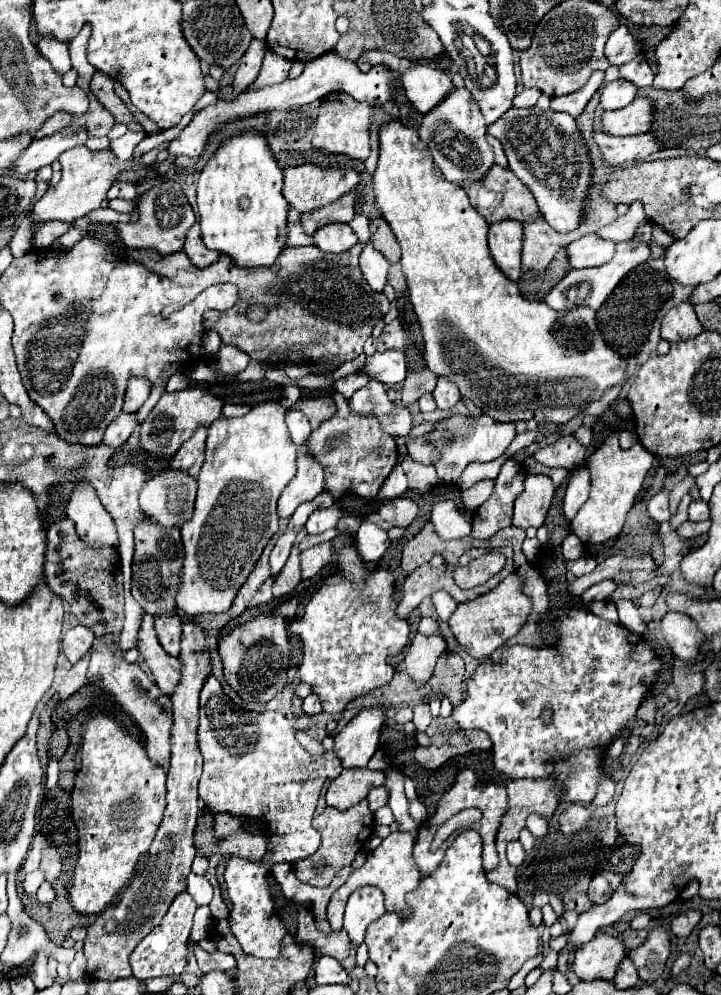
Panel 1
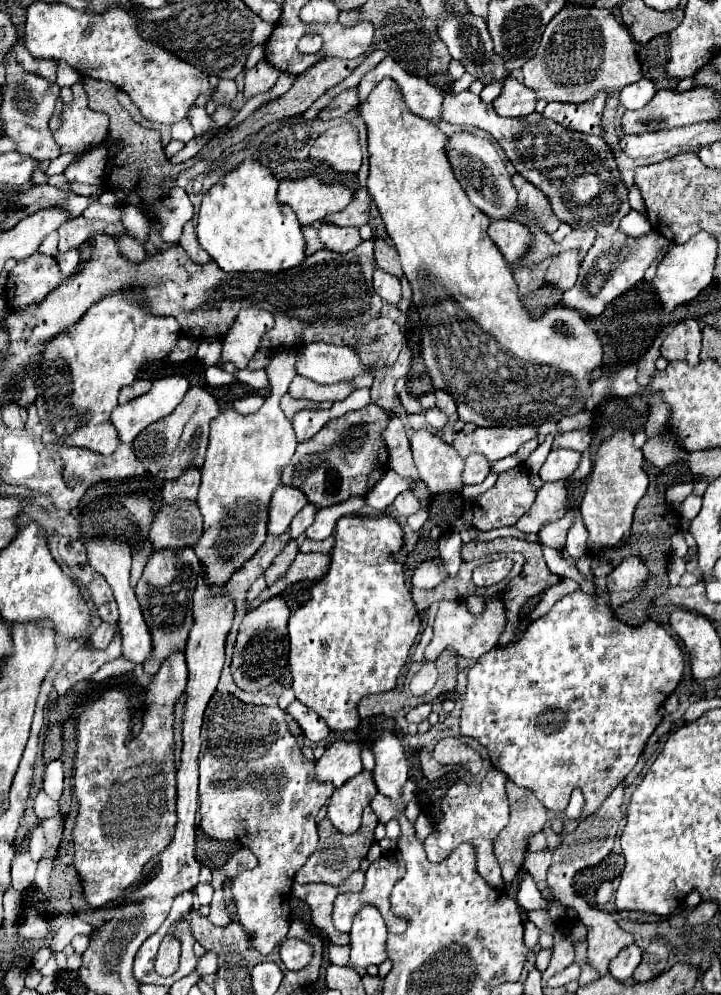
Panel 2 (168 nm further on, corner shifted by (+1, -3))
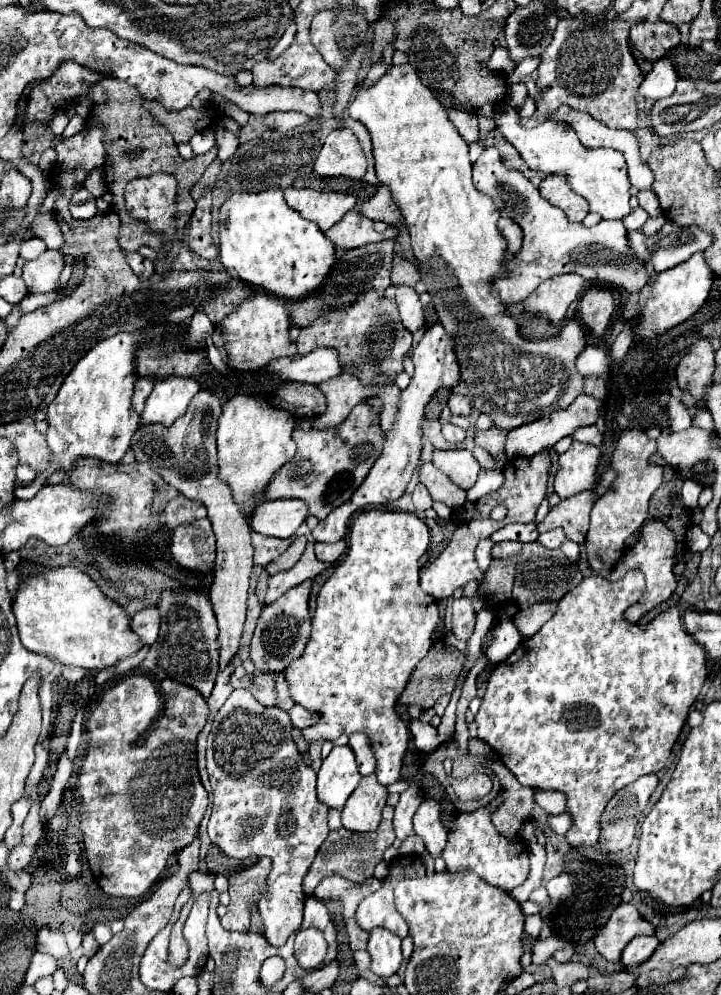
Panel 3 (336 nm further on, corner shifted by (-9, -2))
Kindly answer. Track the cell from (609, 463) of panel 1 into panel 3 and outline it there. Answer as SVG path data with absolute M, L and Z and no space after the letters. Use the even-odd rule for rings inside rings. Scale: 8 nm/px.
M629 429L619 437L617 447L611 455L611 467L619 471L619 477L605 491L605 495L593 505L591 525L585 541L587 559L593 571L613 569L619 557L623 555L625 539L647 521L649 497L657 491L663 479L663 467L651 463L655 451L657 451L657 441L649 439L643 431Z

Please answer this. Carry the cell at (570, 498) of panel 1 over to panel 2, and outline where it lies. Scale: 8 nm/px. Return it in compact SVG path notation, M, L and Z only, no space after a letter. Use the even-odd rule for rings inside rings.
M567 510L567 514L555 522L549 522L541 532L539 532L539 542L547 544L551 548L563 548L565 546L565 538L567 532L571 528L571 524L575 522L575 512Z

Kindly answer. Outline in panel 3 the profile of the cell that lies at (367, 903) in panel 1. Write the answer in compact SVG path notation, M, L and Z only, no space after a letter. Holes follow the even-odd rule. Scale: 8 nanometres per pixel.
M385 929L371 931L367 951L371 955L371 971L381 979L395 975L403 963L401 939Z

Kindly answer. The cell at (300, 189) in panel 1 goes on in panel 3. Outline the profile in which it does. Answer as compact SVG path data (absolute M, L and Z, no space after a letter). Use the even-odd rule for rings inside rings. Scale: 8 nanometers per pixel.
M285 189L285 201L305 219L317 223L323 233L339 223L343 215L357 205L355 195L335 191L323 193L315 189Z

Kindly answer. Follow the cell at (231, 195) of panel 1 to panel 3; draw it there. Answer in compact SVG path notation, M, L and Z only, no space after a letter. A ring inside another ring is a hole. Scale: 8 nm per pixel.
M267 189L263 193L233 193L221 207L219 241L225 269L231 269L241 281L261 287L263 291L287 301L303 301L309 295L315 295L325 285L333 263L337 263L333 243L313 221L303 219L297 211L287 207L281 189Z

